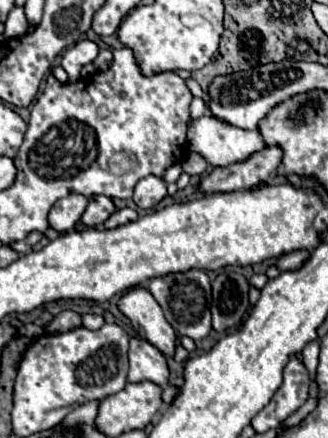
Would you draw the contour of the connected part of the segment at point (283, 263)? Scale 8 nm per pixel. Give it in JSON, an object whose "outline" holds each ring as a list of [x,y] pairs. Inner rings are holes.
{"outline":[[[297,250],[297,252],[289,252],[277,258],[277,268],[279,270],[297,270],[305,260],[309,258],[307,250]]]}

